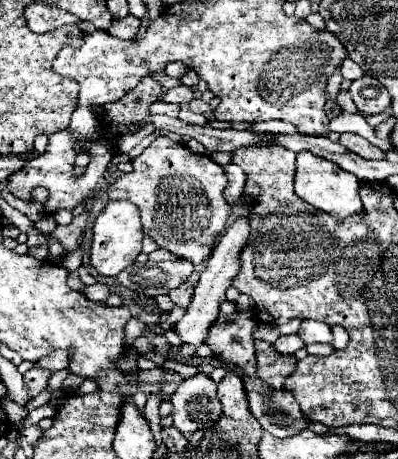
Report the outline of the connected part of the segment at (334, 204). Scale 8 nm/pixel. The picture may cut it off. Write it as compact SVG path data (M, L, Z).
M299 152L297 154L297 174L295 174L295 192L301 200L309 202L311 206L331 214L333 218L347 218L353 214L363 212L361 196L359 196L359 184L361 180L355 178L355 174L345 172L343 168L335 166L329 160L323 160L311 152Z

